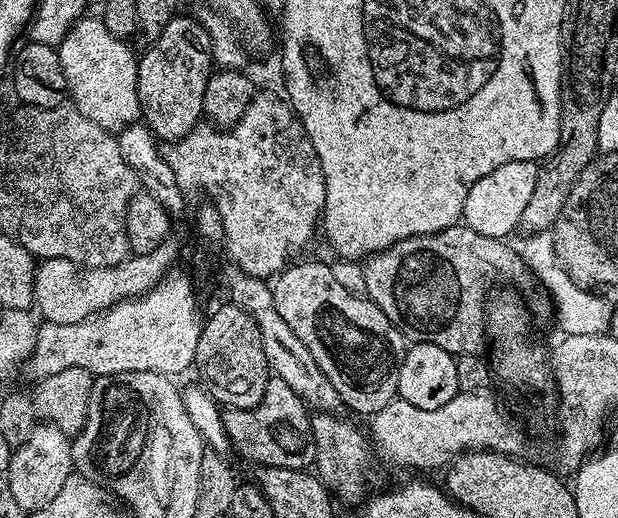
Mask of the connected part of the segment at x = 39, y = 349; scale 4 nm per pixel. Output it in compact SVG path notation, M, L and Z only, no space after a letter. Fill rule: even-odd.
M170 271L150 292L112 304L83 322L42 323L37 329L35 350L25 361L23 372L36 382L72 368L87 370L95 378L128 372L158 372L177 378L180 372L192 369L203 316L197 313L192 278L177 271Z

